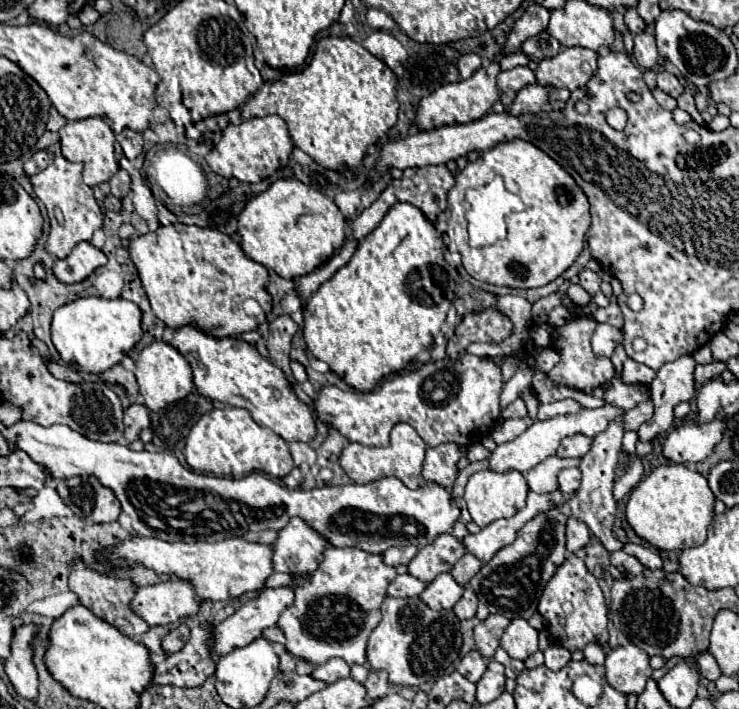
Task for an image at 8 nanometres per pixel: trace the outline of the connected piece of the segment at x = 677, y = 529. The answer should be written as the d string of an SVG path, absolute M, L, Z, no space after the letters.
M667 464L655 468L633 488L627 500L627 522L637 536L659 550L683 550L707 540L707 528L713 520L713 504L715 498L703 474L689 470L683 464Z

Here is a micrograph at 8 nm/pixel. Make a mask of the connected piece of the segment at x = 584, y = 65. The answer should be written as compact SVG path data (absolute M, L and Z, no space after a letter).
M561 48L555 58L541 60L537 66L537 82L553 88L583 88L595 74L597 52L587 48Z

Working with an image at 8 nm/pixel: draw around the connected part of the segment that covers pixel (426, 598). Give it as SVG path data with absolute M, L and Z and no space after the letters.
M447 572L439 574L419 594L419 598L433 610L451 610L459 602L459 596L463 596L463 586L459 586Z

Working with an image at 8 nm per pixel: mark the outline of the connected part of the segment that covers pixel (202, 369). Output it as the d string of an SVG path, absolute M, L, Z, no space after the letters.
M195 326L175 330L169 344L175 346L191 364L195 388L203 396L249 410L259 426L271 428L287 442L309 442L315 438L313 410L297 398L283 370L275 368L267 358L263 358L255 346L241 338L211 338Z

